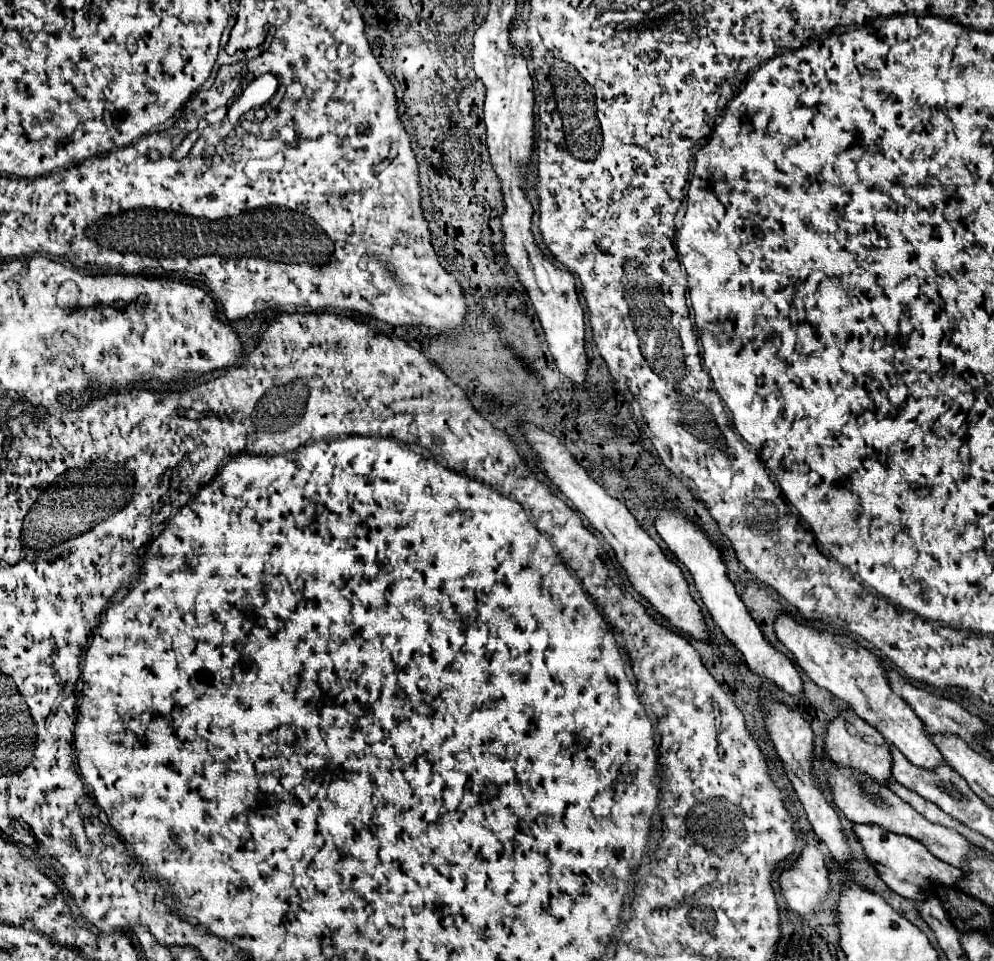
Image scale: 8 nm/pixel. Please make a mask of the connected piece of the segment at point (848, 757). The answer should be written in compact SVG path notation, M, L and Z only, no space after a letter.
M842 712L840 716L836 716L828 724L828 734L826 734L826 746L824 746L824 750L842 768L858 770L858 772L870 776L878 784L886 786L888 780L892 778L892 764L894 762L892 762L890 744L886 742L886 738L882 738L882 734L878 730L874 730L872 726L868 726L864 720L860 720L852 712Z

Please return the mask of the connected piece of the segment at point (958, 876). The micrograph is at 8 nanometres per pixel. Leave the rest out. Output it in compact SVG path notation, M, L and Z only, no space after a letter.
M856 824L854 826L856 836L862 844L862 848L866 850L868 858L876 864L880 878L888 884L890 890L894 890L896 894L922 902L926 900L926 892L936 886L958 886L958 882L964 878L964 872L960 868L954 868L946 862L938 862L938 858L934 858L934 854L930 854L918 840L914 838L906 838L888 830L882 830L880 826L872 826L872 824Z

